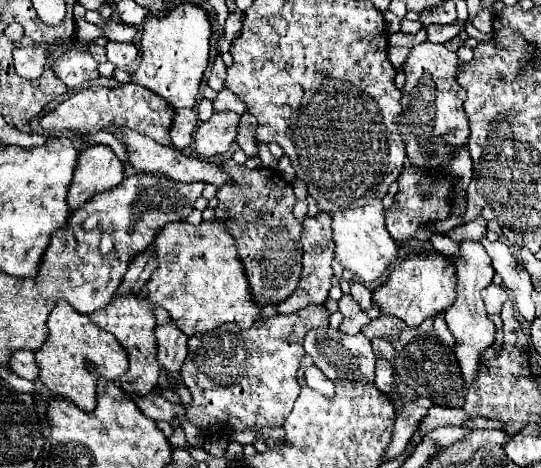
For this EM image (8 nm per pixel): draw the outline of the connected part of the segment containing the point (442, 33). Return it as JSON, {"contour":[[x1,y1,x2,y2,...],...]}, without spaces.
{"contour":[[456,21,452,25,434,25,434,27,426,27,428,31,428,39,434,43,446,43,448,39,456,37,462,29,466,27,466,21]]}

